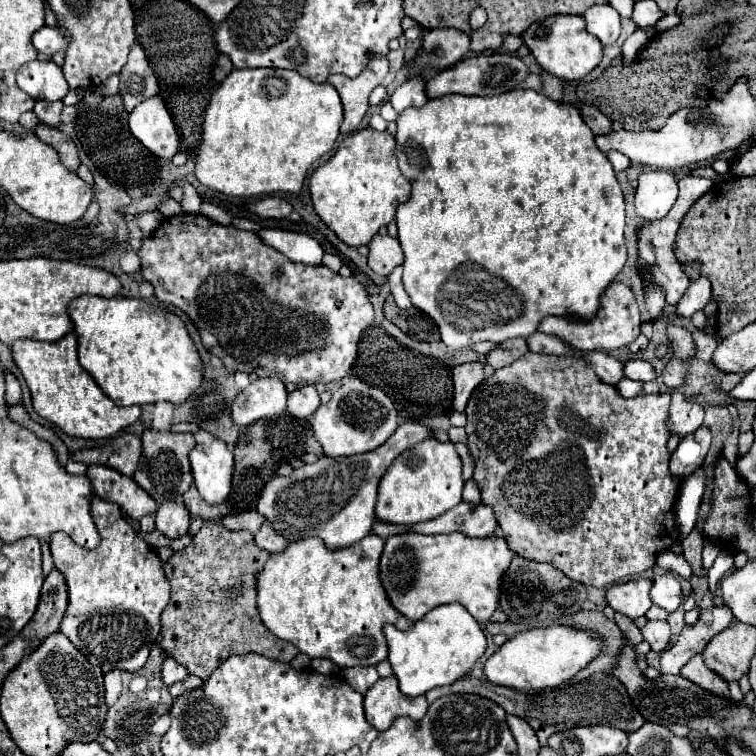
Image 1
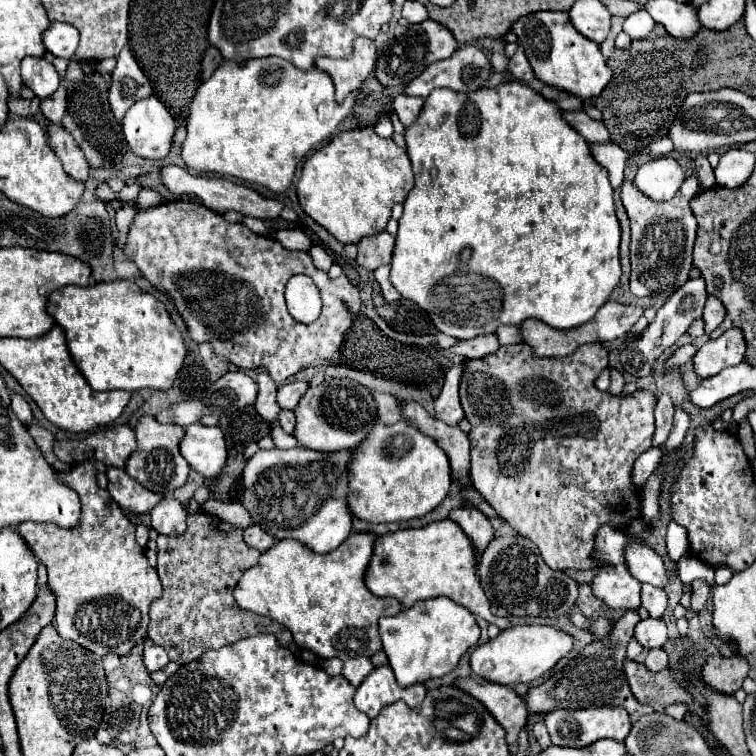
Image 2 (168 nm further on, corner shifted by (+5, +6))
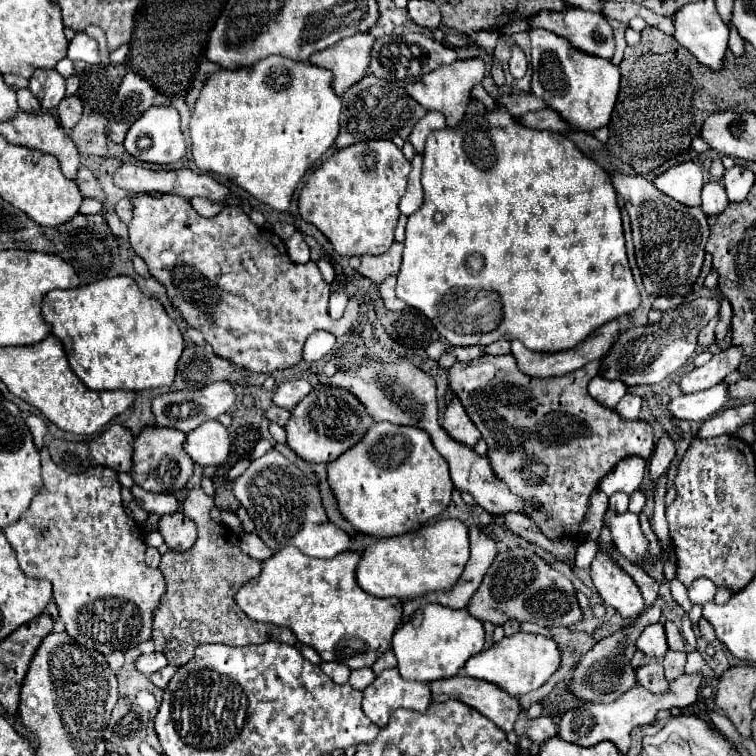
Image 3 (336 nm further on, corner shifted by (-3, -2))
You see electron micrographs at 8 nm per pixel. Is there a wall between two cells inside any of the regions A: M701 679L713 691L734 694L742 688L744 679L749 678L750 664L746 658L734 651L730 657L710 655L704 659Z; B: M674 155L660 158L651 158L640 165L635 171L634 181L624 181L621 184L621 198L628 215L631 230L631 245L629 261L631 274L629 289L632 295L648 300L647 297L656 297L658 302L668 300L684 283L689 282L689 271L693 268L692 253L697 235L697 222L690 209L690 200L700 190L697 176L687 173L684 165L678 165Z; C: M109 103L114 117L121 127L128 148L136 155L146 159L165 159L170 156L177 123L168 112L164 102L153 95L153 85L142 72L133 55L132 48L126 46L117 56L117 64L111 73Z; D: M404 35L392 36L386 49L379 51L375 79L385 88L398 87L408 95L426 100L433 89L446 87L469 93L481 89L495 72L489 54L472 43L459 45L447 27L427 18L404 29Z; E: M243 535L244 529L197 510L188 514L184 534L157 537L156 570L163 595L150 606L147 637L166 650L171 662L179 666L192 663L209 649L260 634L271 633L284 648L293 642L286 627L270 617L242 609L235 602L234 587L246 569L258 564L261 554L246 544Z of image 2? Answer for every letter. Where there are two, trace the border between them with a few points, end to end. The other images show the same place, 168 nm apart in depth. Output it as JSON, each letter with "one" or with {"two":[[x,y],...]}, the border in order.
{"A":"one","B":{"two":[[687,173],[676,193],[663,201],[649,198],[633,184],[633,181]]},"C":{"two":[[152,95],[140,98],[123,115],[121,122]]},"D":{"two":[[460,45],[445,58],[430,63],[404,90]]},"E":"one"}

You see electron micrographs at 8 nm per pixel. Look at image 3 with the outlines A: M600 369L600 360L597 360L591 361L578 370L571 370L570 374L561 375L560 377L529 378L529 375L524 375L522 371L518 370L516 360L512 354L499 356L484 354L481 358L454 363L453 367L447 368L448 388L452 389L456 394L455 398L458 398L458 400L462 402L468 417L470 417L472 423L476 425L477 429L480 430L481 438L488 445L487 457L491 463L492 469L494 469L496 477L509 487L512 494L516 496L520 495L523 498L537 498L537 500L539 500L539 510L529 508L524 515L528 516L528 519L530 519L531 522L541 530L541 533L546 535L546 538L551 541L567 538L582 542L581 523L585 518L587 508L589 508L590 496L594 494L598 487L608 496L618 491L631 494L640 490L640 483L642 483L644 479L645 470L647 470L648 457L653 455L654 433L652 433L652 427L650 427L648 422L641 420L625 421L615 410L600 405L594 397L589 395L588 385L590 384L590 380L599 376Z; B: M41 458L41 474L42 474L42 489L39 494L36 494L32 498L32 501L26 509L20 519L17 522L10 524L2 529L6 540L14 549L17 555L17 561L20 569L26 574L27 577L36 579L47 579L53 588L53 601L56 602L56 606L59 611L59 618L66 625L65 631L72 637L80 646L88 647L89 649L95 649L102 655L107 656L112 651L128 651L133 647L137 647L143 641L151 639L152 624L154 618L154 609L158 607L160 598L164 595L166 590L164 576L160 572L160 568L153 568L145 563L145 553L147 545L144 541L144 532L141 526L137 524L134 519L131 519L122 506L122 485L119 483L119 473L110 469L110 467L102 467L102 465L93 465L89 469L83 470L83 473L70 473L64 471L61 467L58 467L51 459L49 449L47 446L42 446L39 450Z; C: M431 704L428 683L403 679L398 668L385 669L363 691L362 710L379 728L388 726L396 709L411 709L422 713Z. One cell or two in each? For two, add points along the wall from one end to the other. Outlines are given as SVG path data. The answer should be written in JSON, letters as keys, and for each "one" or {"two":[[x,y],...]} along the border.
{"A":{"two":[[647,461],[638,455],[629,455],[623,458],[599,482],[599,486]]},"B":"one","C":"one"}

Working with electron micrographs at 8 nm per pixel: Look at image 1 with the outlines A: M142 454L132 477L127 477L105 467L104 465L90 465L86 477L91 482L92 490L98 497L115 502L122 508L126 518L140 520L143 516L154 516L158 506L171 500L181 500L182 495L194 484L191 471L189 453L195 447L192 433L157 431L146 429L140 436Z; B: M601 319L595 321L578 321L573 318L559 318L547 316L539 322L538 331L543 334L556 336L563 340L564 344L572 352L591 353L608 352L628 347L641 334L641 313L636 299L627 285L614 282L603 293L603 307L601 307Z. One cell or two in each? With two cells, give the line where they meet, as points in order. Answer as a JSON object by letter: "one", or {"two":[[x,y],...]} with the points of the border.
{"A":{"two":[[132,477],[145,491],[158,505]]},"B":"one"}

